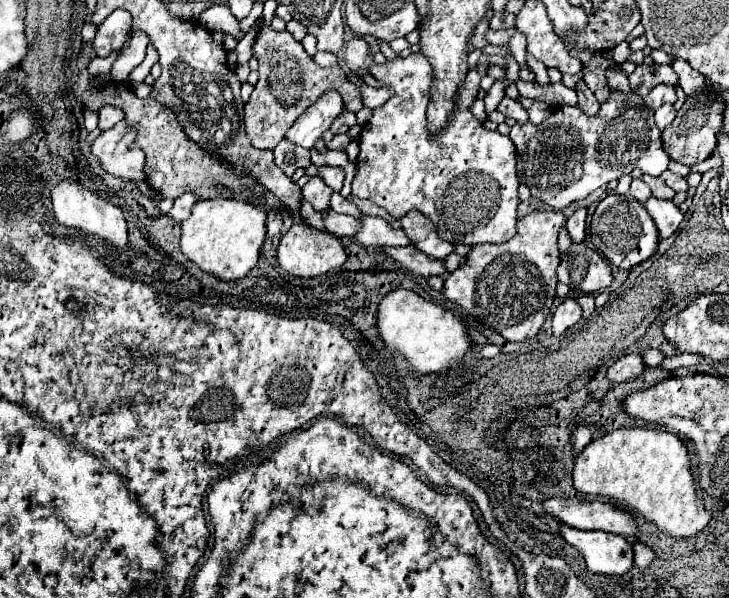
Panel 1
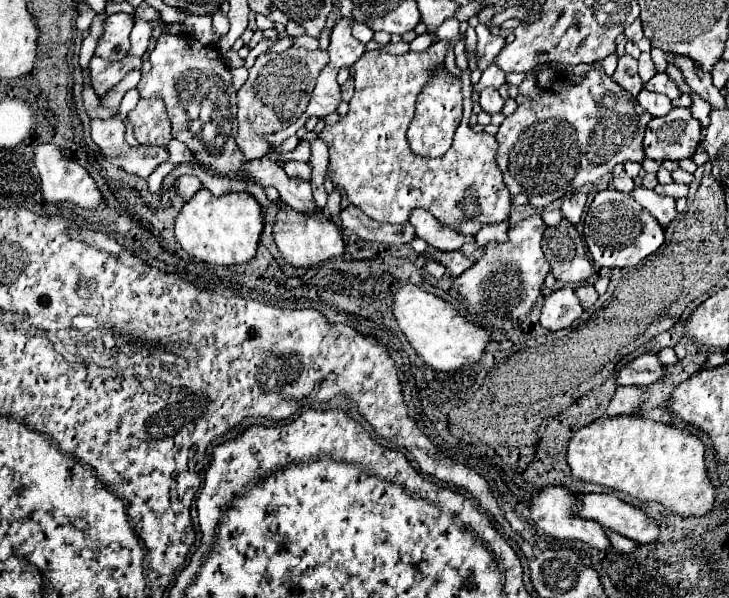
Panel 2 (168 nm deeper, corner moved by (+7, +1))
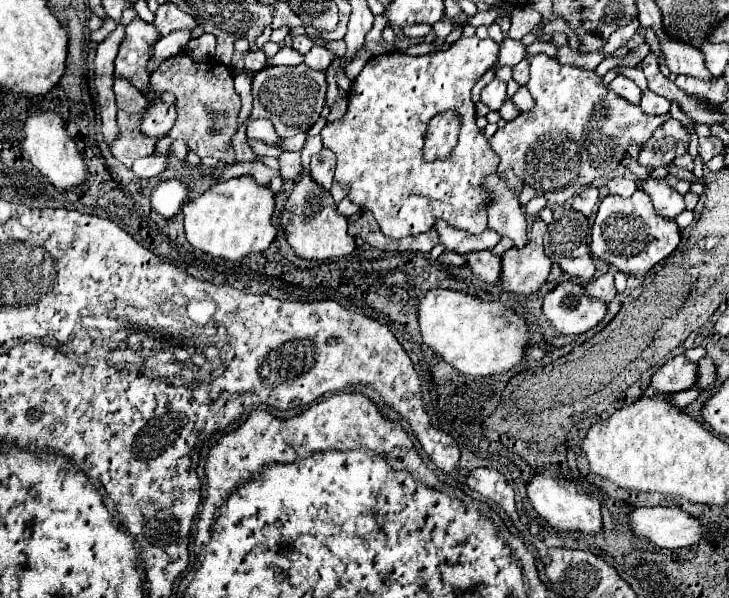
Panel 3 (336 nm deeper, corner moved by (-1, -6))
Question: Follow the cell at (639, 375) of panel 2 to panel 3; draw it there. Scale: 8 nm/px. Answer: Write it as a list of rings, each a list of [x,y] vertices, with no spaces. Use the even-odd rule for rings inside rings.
[[[680,354],[668,360],[660,370],[656,370],[650,386],[656,392],[672,394],[672,392],[682,392],[692,388],[696,384],[696,378],[698,378],[696,364],[690,362],[684,354]]]

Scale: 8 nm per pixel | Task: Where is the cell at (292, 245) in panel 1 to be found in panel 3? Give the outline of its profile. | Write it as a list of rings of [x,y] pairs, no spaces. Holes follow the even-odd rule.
[[[302,176],[286,200],[282,210],[282,228],[292,250],[306,260],[328,260],[350,254],[356,244],[354,238],[346,230],[346,216],[336,212],[336,202],[330,192],[324,192],[320,184],[316,184],[310,176]]]

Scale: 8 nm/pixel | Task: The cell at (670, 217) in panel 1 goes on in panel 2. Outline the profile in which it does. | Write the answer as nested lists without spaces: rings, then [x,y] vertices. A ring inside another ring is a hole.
[[[640,185],[640,187],[634,187],[632,197],[634,197],[646,211],[650,211],[652,217],[654,217],[662,227],[668,227],[668,223],[678,215],[672,197],[658,195],[658,193],[642,187],[642,185]]]

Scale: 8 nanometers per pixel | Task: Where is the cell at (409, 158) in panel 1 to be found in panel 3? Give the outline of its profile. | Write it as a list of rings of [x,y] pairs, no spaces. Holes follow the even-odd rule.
[[[478,36],[460,38],[444,52],[432,52],[426,56],[408,56],[402,52],[388,52],[372,56],[364,70],[352,80],[348,92],[348,110],[342,120],[328,122],[322,128],[322,142],[330,148],[336,158],[334,180],[348,184],[348,198],[374,214],[384,236],[400,240],[412,234],[422,234],[432,228],[436,220],[446,220],[454,228],[466,230],[470,234],[480,234],[486,230],[486,206],[488,196],[482,188],[482,178],[494,174],[498,168],[498,156],[492,152],[482,130],[476,126],[476,110],[470,100],[470,90],[476,80],[496,62],[500,44],[492,38],[480,40]],[[440,112],[460,114],[462,126],[458,132],[458,144],[452,156],[446,160],[426,162],[422,160],[422,124],[428,124],[432,116]]]

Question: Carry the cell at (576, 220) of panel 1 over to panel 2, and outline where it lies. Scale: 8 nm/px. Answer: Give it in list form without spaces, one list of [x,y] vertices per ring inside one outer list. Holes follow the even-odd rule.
[[[574,193],[572,197],[566,197],[564,203],[562,203],[562,215],[572,223],[576,225],[580,221],[580,215],[584,211],[584,205],[586,205],[586,195],[584,193]]]

